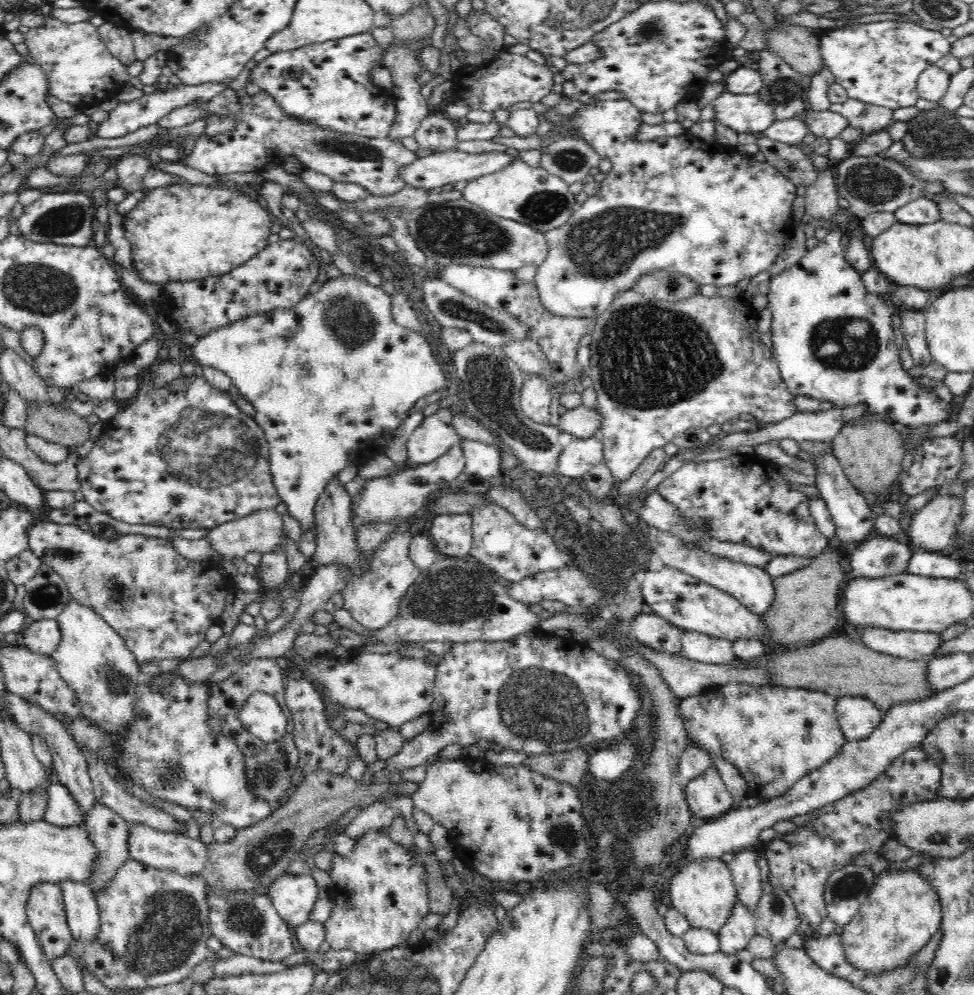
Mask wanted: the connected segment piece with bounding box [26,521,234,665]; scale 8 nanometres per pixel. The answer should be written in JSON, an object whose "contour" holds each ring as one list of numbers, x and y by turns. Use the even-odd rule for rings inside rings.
{"contour":[[38,521,32,524,32,528,28,530,28,548,48,566,52,567,64,579,68,585,71,598,79,602,82,606,87,606,96,611,126,642,126,647,132,652,139,665,146,665,147,662,162,661,165,659,180,659,186,661,190,655,198,647,200,642,206,639,206,631,210,626,220,625,222,612,226,608,226,596,234,587,230,578,224,577,220,573,219,567,207,561,192,561,186,559,182,554,176,551,172,545,172,541,160,537,151,537,143,534,124,534,120,533,116,538,103,539,94,533,81,530,78,525,57,524,52,521]]}

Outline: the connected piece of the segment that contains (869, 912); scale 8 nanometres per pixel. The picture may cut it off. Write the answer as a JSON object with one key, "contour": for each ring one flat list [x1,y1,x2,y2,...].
{"contour":[[915,868,882,869,860,910,852,921,840,928,840,942,852,967,878,973,903,968,920,952,934,933,941,928,940,897,932,883]]}

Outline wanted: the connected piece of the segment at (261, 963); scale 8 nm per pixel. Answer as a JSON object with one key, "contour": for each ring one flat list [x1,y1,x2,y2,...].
{"contour":[[235,953,234,956,227,959,218,957,216,962,214,962,214,966,209,969,209,972,212,976,221,977,244,973,276,974,282,972,282,970,288,970,288,968,292,968,292,966,286,965,283,961,270,962]]}

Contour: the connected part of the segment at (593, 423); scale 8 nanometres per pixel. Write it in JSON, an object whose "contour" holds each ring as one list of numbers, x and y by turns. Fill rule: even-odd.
{"contour":[[583,403,578,407,566,409,559,418,559,426,562,432,569,432,578,439,588,439,594,436,596,430,600,430,604,422,604,415,598,408,588,408]]}

